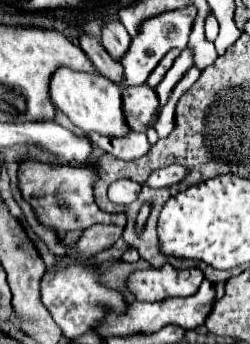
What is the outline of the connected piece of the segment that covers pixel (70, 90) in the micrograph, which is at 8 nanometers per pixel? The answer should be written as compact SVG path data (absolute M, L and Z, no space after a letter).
M59 68L51 78L51 98L55 106L85 134L97 132L107 138L121 138L131 132L123 114L121 88L101 74L83 74L69 68Z

